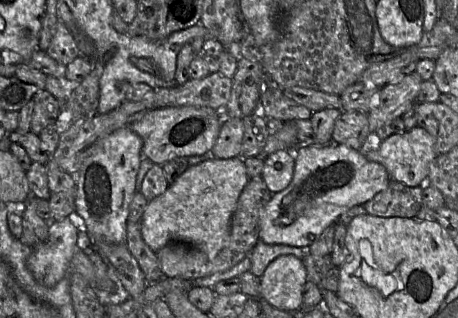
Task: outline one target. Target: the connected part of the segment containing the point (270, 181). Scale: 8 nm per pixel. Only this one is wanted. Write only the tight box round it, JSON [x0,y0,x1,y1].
[261,148,297,194]

